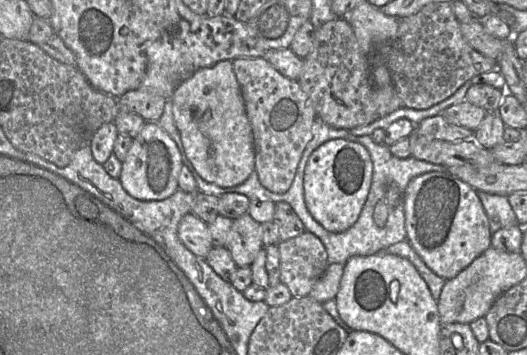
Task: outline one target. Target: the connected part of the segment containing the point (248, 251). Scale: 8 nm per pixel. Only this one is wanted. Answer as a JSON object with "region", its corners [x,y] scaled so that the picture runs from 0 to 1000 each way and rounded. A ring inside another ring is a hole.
{"region":[[[471,597],[444,617],[427,696],[452,752],[474,749],[499,696],[495,631]]]}

